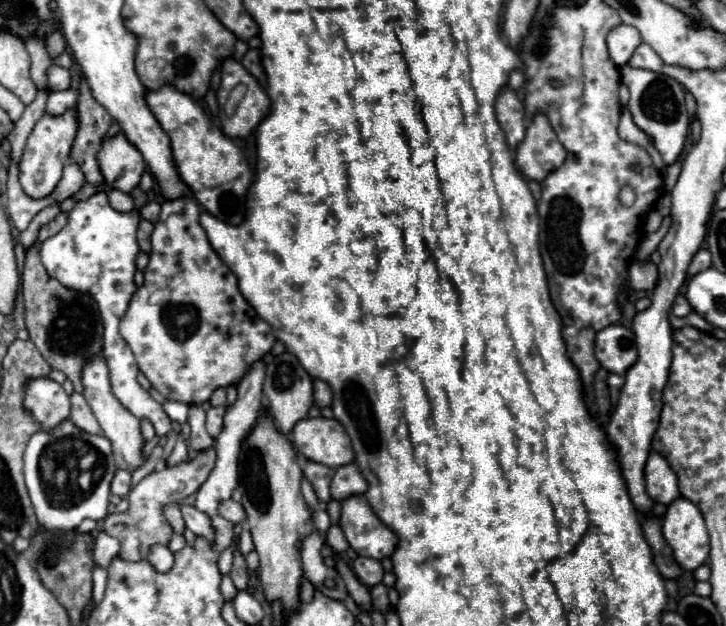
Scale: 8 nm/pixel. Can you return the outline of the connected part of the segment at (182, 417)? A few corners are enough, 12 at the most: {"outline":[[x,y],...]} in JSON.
{"outline":[[165,402],[163,410],[179,424],[187,422],[189,406],[183,402]]}

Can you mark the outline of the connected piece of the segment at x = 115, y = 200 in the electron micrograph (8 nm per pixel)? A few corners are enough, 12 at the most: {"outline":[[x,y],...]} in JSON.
{"outline":[[109,190],[117,212],[131,212],[133,198],[121,190]]}

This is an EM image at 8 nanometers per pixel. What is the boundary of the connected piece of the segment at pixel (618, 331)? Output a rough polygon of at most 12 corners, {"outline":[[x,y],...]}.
{"outline":[[621,324],[597,332],[595,356],[615,374],[637,360],[635,336]]}

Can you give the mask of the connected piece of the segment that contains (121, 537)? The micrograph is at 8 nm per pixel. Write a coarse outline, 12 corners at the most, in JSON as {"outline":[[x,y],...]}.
{"outline":[[215,446],[145,476],[129,510],[105,518],[119,558],[143,560],[173,530],[163,504],[195,494],[217,460]]}

